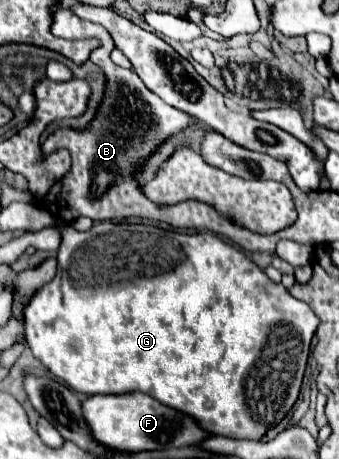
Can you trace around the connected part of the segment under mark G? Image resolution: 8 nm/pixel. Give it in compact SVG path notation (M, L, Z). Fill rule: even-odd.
M95 222L89 232L75 232L75 228L67 224L61 228L61 250L57 254L57 262L57 276L49 284L45 284L25 306L25 340L31 346L33 356L71 390L87 396L143 392L169 408L185 412L195 422L199 422L205 432L249 440L261 440L265 432L277 426L295 404L309 356L309 344L319 320L305 302L293 298L281 284L271 282L257 264L253 264L243 252L239 252L231 244L219 240L212 233L179 234L145 224Z

